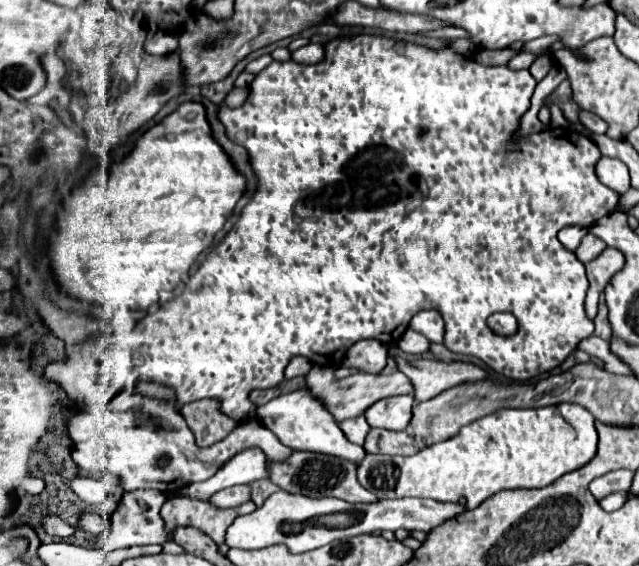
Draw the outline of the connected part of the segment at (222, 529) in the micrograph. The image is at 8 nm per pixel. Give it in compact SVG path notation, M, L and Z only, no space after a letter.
M174 496L164 502L162 518L166 526L174 530L176 526L194 526L208 534L216 544L224 544L226 528L240 516L240 512L254 512L254 502L244 502L236 508L218 508L210 500L198 500L190 496Z

